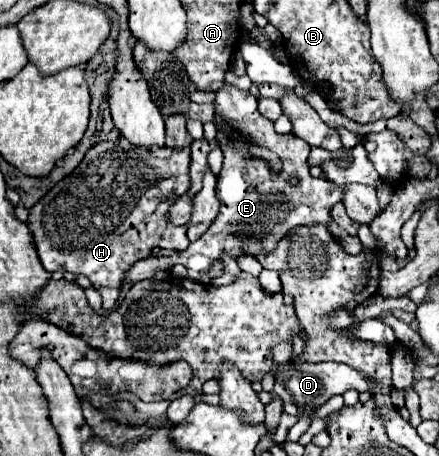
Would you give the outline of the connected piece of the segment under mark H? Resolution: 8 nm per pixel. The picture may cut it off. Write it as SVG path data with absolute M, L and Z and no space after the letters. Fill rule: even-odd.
M103 141L89 149L81 165L63 181L59 181L31 211L27 227L35 239L39 261L47 271L71 271L89 277L95 289L101 291L105 309L111 309L119 297L125 269L135 261L149 257L153 245L173 251L185 251L189 239L185 227L175 227L165 221L165 209L173 197L181 197L189 189L189 149L133 149L129 141Z

